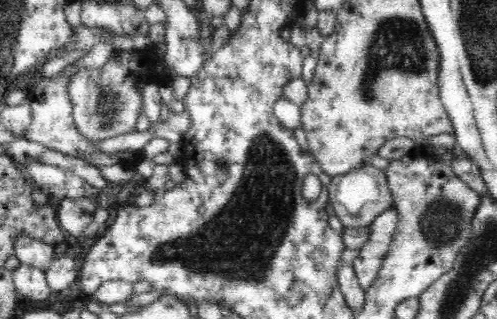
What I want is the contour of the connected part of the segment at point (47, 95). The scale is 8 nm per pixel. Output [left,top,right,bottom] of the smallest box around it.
[23,65,143,168]

